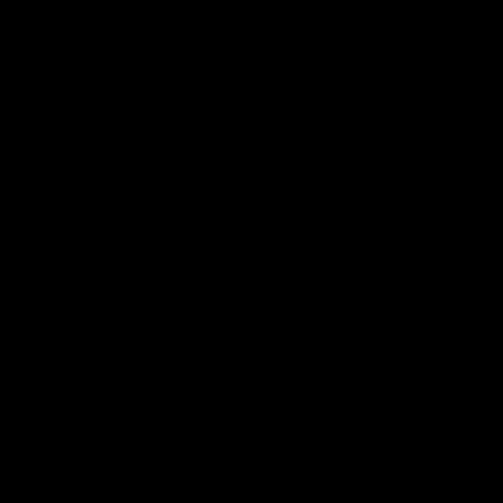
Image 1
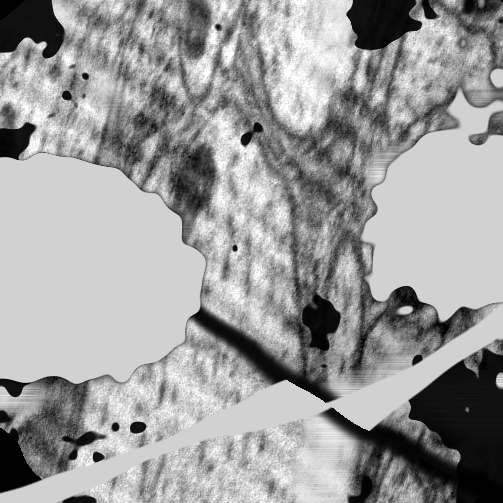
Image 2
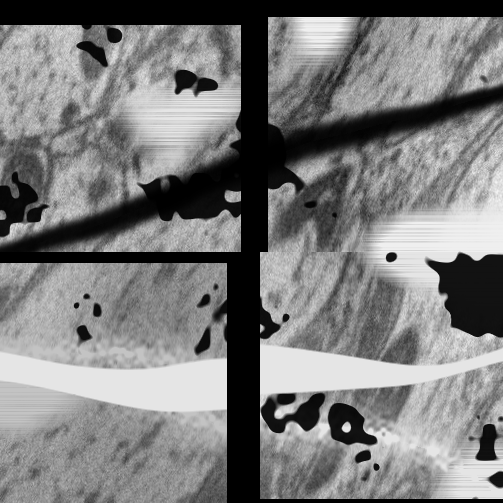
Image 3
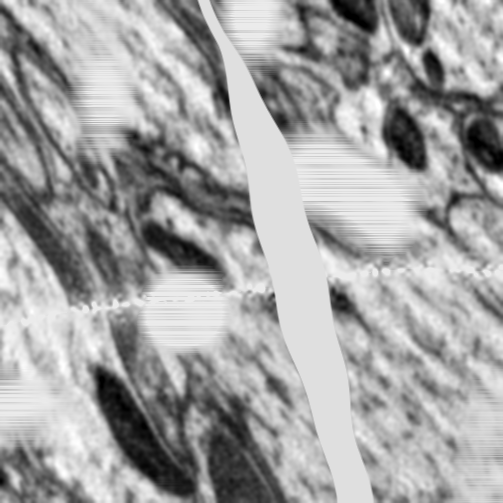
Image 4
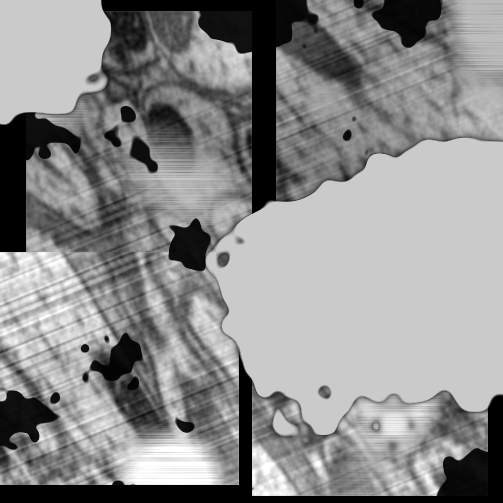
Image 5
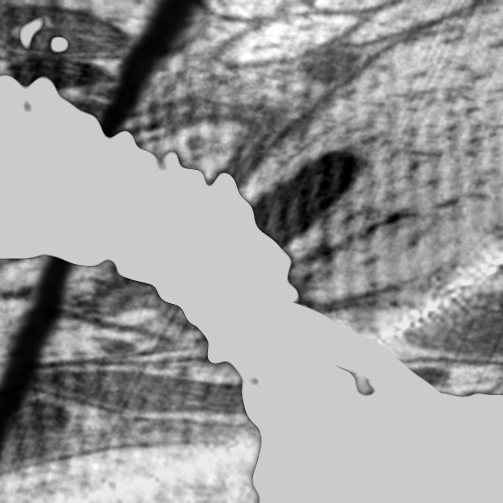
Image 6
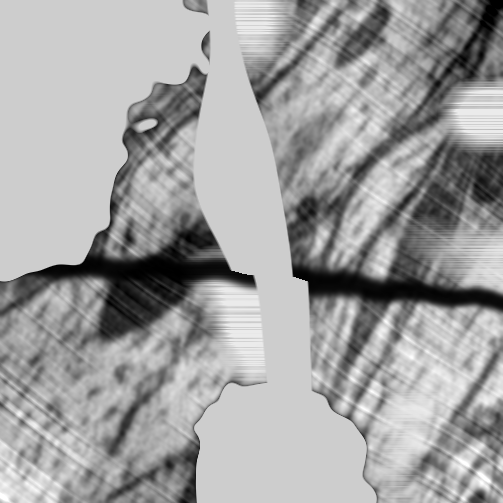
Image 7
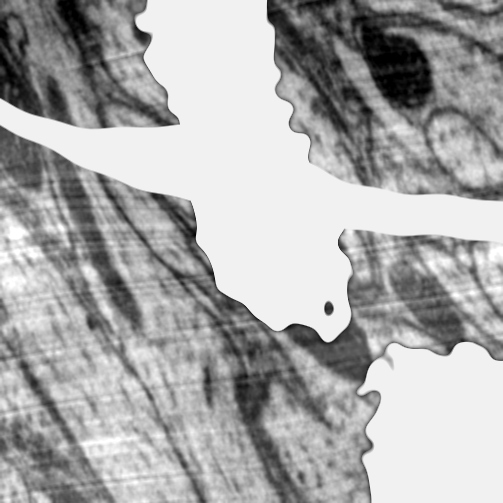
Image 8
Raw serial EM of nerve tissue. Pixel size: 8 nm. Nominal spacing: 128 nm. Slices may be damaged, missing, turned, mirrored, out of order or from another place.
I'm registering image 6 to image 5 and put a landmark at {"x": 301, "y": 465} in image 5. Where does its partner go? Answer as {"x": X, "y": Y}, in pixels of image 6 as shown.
{"x": 122, "y": 425}

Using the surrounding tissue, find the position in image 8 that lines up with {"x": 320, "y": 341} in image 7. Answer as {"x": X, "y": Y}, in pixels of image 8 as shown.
{"x": 202, "y": 382}

